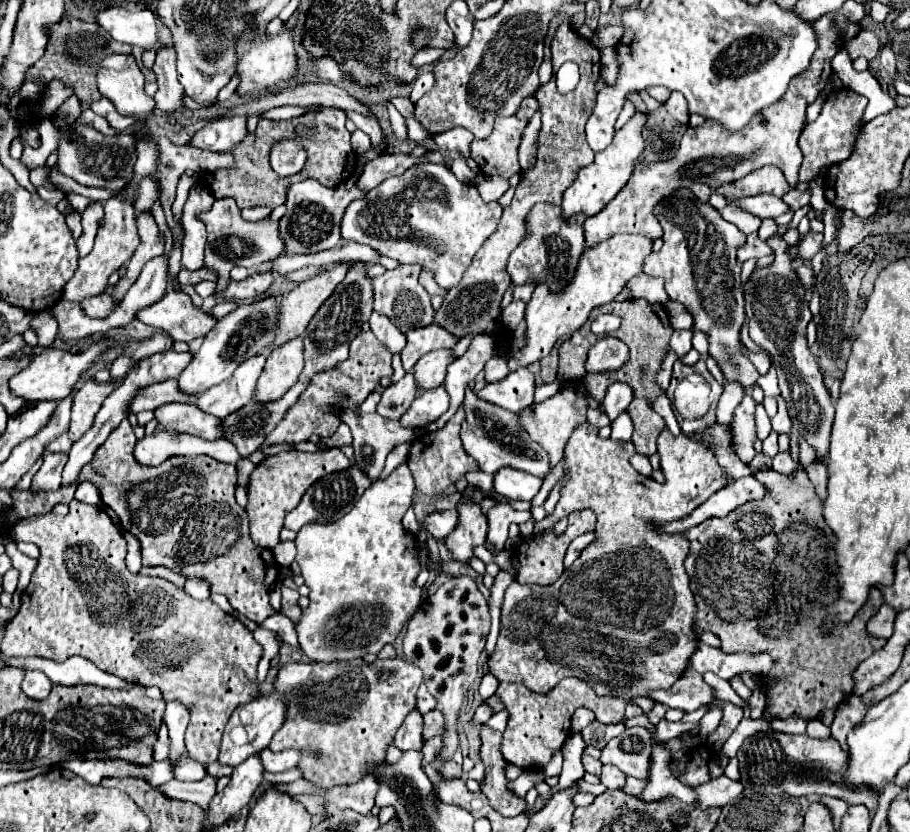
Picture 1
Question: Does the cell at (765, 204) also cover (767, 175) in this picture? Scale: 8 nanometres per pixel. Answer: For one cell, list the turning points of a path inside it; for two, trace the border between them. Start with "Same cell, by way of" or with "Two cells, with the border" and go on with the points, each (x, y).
Two cells, with the border (730, 201), (731, 199), (743, 200), (746, 198), (751, 198), (752, 196), (758, 196), (758, 194), (765, 193), (782, 197)

